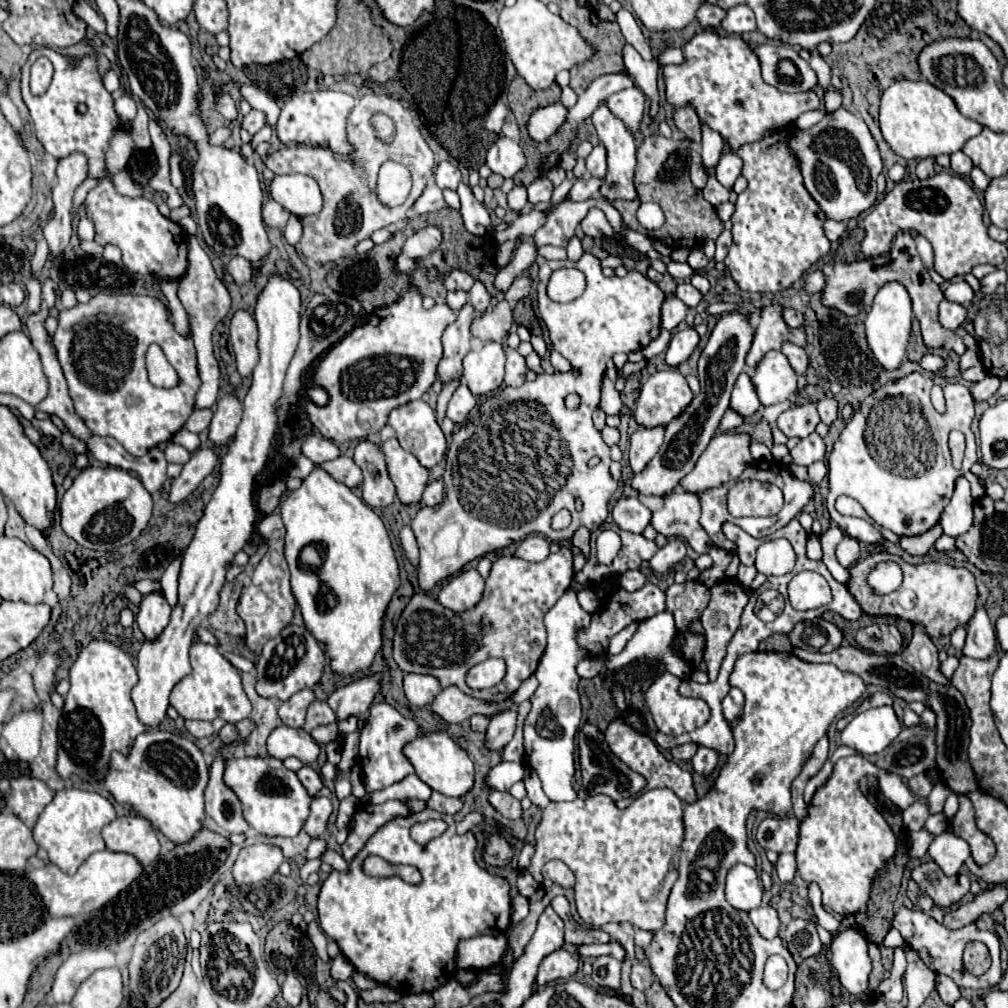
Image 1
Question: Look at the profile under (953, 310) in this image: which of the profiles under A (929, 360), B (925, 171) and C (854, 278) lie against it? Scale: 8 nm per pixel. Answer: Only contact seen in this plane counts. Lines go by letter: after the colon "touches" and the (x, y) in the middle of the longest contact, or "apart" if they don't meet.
A: apart
B: apart
C: touches (938, 318)

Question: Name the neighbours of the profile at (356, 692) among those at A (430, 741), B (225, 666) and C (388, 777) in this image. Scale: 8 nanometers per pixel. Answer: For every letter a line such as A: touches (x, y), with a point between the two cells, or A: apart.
A: apart
B: apart
C: touches (369, 709)

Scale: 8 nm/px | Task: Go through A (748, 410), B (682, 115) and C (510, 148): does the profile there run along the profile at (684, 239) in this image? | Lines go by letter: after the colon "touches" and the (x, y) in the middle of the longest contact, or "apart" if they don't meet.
A: apart
B: touches (689, 138)
C: apart

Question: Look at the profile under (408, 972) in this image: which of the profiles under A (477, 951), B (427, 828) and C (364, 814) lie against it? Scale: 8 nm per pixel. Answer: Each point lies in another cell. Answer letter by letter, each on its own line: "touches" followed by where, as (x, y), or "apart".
A: touches (470, 938)
B: touches (427, 821)
C: touches (377, 829)

